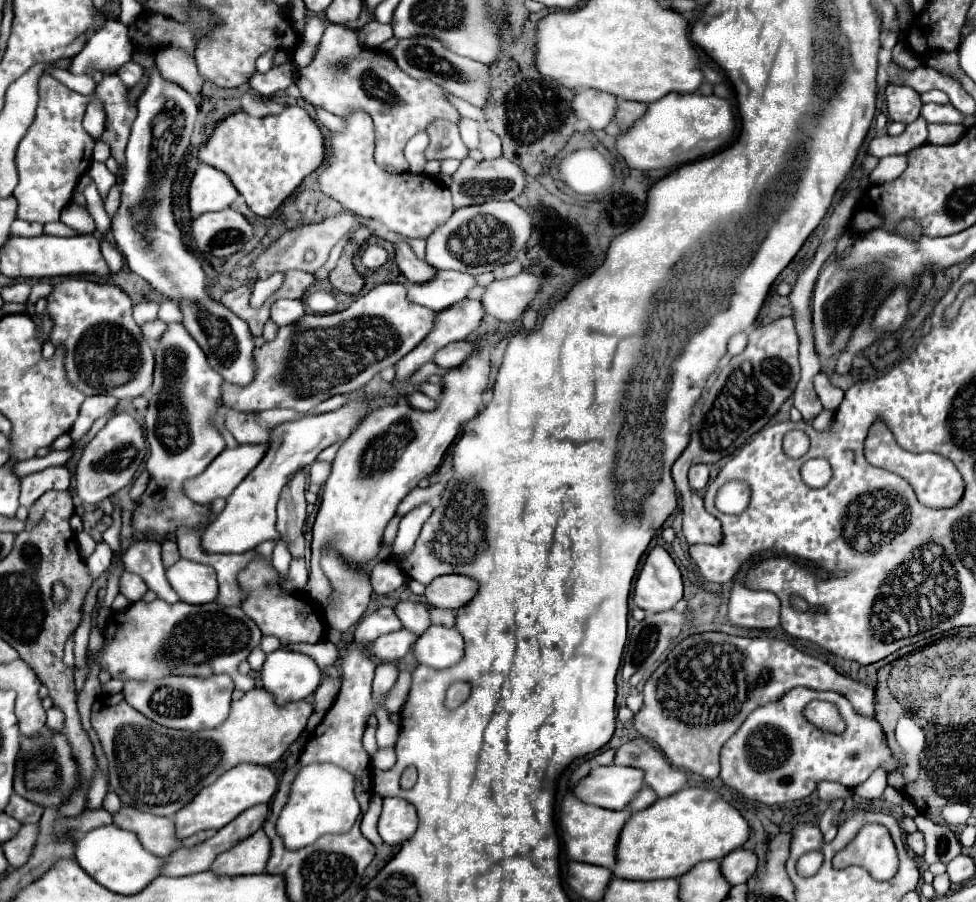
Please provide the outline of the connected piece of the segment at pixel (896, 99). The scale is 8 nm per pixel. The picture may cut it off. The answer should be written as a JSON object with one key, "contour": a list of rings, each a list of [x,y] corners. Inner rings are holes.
{"contour":[[[889,84],[887,90],[887,108],[889,108],[889,118],[893,122],[903,122],[911,124],[919,118],[919,108],[921,100],[915,90],[903,90],[897,84]]]}

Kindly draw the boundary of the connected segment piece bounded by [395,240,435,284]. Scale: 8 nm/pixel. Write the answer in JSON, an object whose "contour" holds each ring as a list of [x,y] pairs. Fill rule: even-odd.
{"contour":[[[405,240],[395,244],[395,262],[409,282],[421,284],[435,276],[435,268],[427,266],[427,262],[423,262],[423,260],[417,260],[417,256],[413,254],[411,246]]]}

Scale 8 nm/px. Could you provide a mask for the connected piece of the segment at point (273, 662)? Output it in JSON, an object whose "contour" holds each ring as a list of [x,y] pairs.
{"contour":[[[279,648],[267,656],[261,670],[261,682],[275,704],[285,706],[311,696],[321,682],[321,672],[313,658]]]}

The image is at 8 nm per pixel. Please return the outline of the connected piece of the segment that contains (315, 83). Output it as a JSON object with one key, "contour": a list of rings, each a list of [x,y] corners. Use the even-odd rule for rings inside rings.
{"contour":[[[329,24],[325,29],[321,42],[315,56],[315,60],[309,64],[307,70],[301,70],[297,76],[297,84],[301,88],[301,94],[307,102],[321,106],[325,110],[329,110],[331,114],[337,116],[347,116],[347,110],[365,110],[375,124],[375,162],[393,174],[403,174],[409,170],[409,164],[403,156],[403,148],[405,142],[427,128],[429,122],[433,122],[435,118],[447,118],[451,122],[457,122],[459,112],[445,100],[443,90],[431,82],[431,80],[415,80],[409,74],[405,74],[403,70],[399,70],[399,66],[395,64],[395,60],[379,50],[361,50],[357,44],[357,34],[345,26],[339,24]]]}

